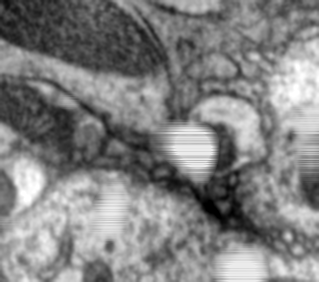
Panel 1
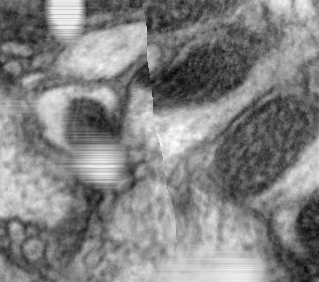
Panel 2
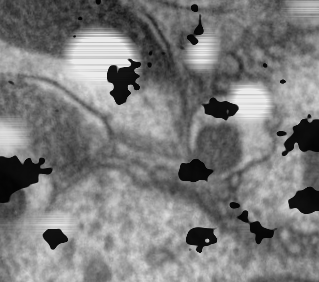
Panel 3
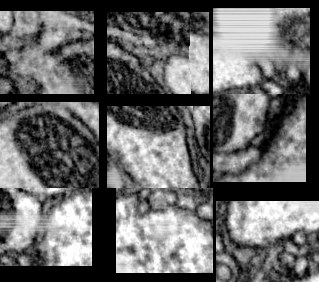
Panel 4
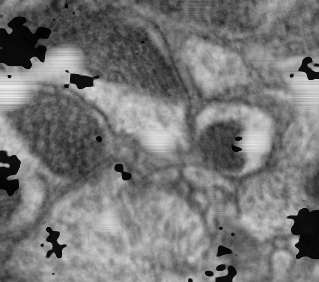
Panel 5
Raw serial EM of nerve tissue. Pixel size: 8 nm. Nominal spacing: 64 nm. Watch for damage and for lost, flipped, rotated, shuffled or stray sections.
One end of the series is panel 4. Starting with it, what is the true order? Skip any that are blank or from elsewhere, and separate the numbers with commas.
4, 2, 5, 3, 1

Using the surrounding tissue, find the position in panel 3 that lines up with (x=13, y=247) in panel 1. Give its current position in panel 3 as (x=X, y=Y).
(x=18, y=249)

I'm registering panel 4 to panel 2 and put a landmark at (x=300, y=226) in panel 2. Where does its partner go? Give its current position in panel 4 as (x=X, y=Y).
(x=10, y=208)

